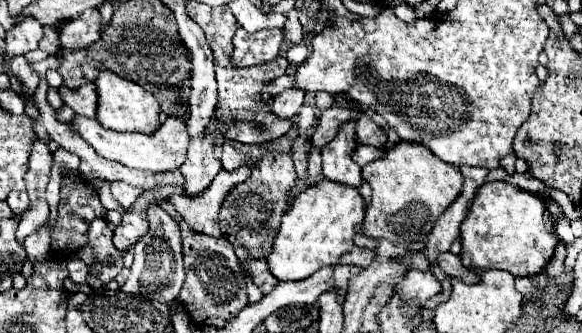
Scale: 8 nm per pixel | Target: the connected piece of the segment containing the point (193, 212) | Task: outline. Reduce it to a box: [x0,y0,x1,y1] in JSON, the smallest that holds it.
[170,165,250,237]

